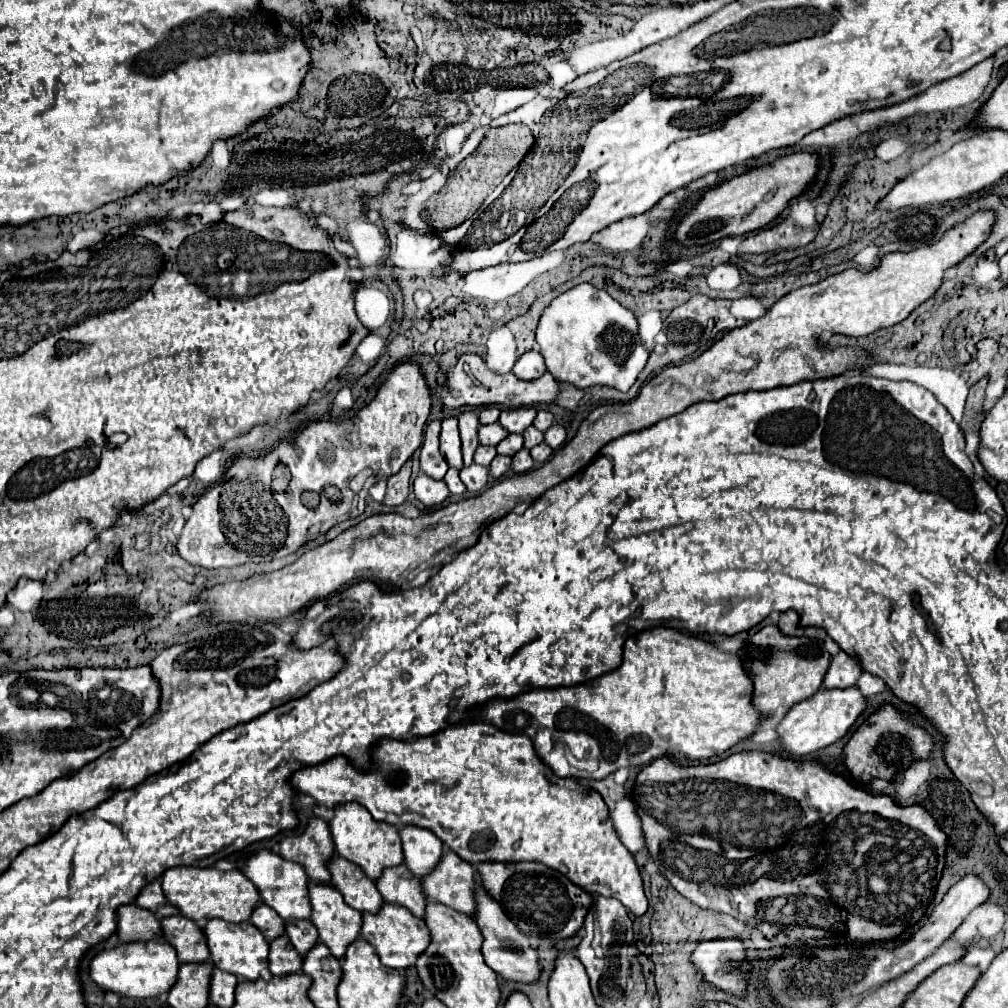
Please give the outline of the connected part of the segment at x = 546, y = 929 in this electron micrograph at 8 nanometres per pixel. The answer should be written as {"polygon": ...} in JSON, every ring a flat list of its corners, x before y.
{"polygon":[[482,862,478,866,478,874,484,890,506,910,506,916,520,928,520,932,528,936,542,936,552,942,572,938,582,928,584,916,588,912,588,904,594,902,590,894,580,890,566,876,540,862]]}

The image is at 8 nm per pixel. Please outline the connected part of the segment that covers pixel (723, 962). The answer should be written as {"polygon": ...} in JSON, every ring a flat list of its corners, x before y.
{"polygon":[[714,938,714,940,700,942,696,950,690,954,690,962,702,974,702,980,712,984,714,988,726,992,728,996,736,996,736,998,746,996,750,966,748,966,746,948,738,938]]}

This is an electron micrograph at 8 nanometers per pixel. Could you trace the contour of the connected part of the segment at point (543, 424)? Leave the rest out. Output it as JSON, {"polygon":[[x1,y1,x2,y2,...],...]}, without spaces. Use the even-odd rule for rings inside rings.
{"polygon":[[540,410,538,416,536,416,536,420,534,420,534,426,536,426,538,430,546,432,546,430,552,426,552,422,554,422,554,416,552,416,548,410]]}

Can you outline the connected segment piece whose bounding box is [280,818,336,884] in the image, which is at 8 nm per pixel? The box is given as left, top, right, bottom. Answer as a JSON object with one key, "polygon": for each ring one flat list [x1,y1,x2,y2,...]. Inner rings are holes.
{"polygon":[[312,818,302,834,286,836,280,842,280,856,284,860,302,864,310,880,318,884,330,884,332,876,328,872,328,862,336,856,336,852,330,840,328,822]]}

